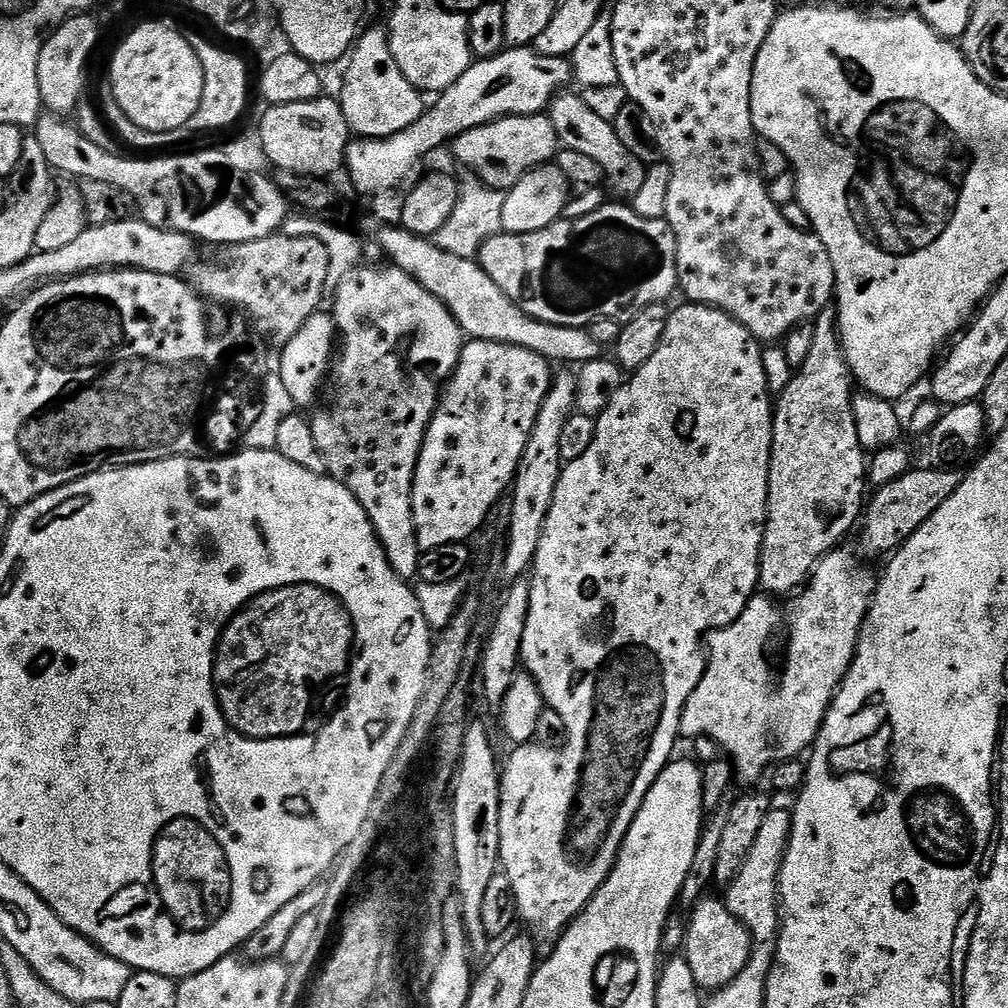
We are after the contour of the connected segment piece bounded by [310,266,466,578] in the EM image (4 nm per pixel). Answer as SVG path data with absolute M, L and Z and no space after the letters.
M361 266L345 276L335 289L334 319L342 343L322 396L322 400L328 404L321 403L311 413L310 419L314 442L322 458L326 458L327 475L342 482L351 490L354 498L358 498L394 571L402 577L412 578L420 571L422 551L418 546L418 534L412 517L414 474L426 432L436 407L440 405L441 391L458 366L466 337L454 314L430 290L423 288L401 268L387 267Z

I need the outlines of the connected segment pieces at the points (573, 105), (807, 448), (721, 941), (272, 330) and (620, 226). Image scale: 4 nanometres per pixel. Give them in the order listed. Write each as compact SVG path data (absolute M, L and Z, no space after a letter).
M572 90L559 93L550 105L550 119L561 145L594 158L594 162L598 162L598 166L604 171L604 179L609 185L612 183L618 191L625 192L628 198L635 198L638 190L642 190L646 165L634 158L634 154L626 150L626 146L622 146L622 138L618 138L613 121L594 114L583 95L575 96Z
M832 310L821 312L814 321L812 333L814 342L810 354L806 354L806 362L795 369L786 390L779 393L772 418L768 521L764 524L760 551L759 587L776 598L791 597L803 588L811 580L820 560L841 547L843 540L840 539L855 524L857 527L866 508L866 450L860 444L858 426L854 422L854 381L844 344L840 341L837 313Z
M704 898L687 917L688 931L682 955L690 962L694 978L701 990L725 988L746 966L752 953L752 934L740 919L730 914L723 899Z
M284 235L225 247L217 260L209 264L197 263L190 275L192 287L205 301L213 300L245 312L256 327L255 335L265 336L260 338L273 340L277 346L287 344L315 312L321 311L320 299L324 296L324 288L329 287L330 258L326 246L312 236Z
M615 202L604 204L577 220L561 218L537 232L521 236L494 235L481 246L478 263L511 300L522 301L526 314L554 326L571 328L587 328L598 318L627 322L646 306L667 301L667 296L672 291L675 293L680 283L676 239L667 219L642 218L635 207L628 205L627 208Z

